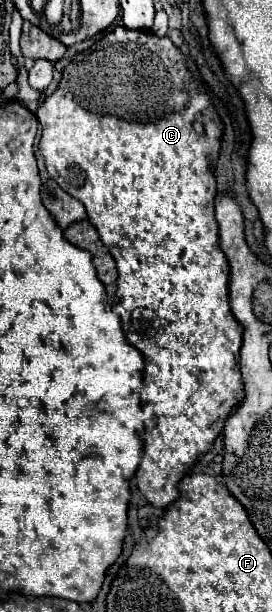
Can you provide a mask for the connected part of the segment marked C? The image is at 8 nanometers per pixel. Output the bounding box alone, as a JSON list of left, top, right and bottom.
[37,26,245,508]

